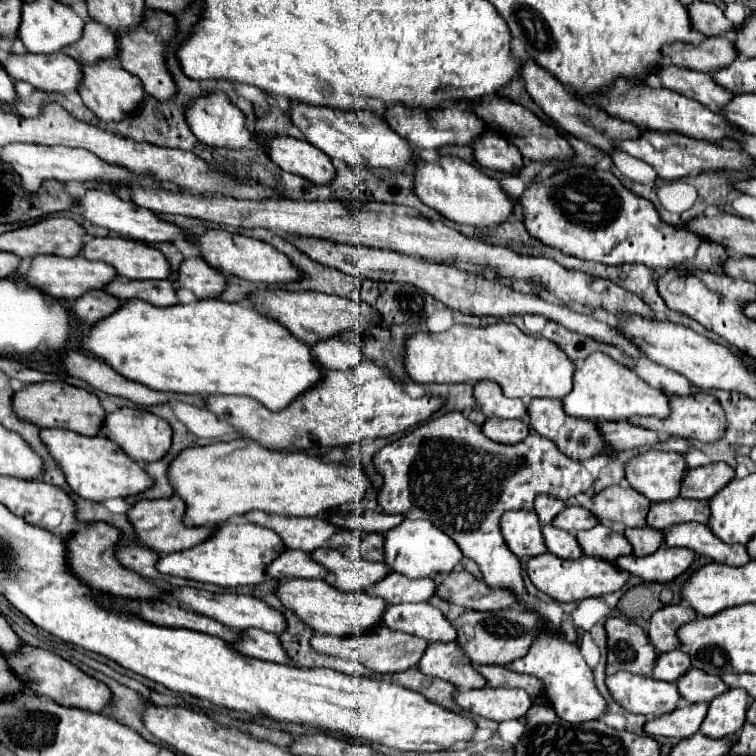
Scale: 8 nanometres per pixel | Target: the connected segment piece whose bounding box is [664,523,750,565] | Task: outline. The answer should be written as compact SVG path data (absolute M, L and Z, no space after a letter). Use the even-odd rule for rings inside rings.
M678 523L664 531L666 547L686 547L696 555L706 555L716 563L724 565L744 565L750 561L746 555L746 547L740 543L724 543L720 541L710 527L702 523Z

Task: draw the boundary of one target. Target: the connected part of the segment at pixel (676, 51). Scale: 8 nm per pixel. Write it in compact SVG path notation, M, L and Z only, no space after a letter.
M726 37L702 39L698 45L690 47L666 47L666 59L676 67L686 67L692 71L702 71L714 75L722 67L728 67L738 57L734 43Z

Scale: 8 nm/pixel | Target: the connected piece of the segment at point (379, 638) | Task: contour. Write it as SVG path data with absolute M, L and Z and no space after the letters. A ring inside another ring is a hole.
M376 625L368 633L350 635L350 637L332 637L332 635L316 635L314 633L310 639L310 645L314 651L318 651L322 655L350 659L354 663L368 667L374 673L392 675L392 673L416 667L418 659L422 657L422 651L426 649L426 639L418 639L418 637L402 633L402 631L390 631L384 625Z

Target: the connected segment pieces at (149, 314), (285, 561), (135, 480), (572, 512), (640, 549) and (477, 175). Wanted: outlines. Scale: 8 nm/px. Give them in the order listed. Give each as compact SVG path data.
M140 299L124 301L112 315L94 323L82 337L82 349L102 359L122 377L142 383L154 391L186 395L246 395L272 411L288 407L300 393L308 391L322 377L312 359L310 347L296 341L286 327L264 317L246 303L226 303L218 299L198 299L186 305L156 307Z
M286 549L282 551L274 561L266 565L266 575L270 579L292 579L292 577L304 577L304 579L326 579L326 569L318 567L318 563L312 563L310 555L306 551L294 551Z
M42 429L40 439L62 469L70 489L82 499L102 501L108 497L126 497L150 487L150 477L146 475L142 465L132 461L114 441L102 435L86 437L66 429Z
M568 505L568 507L564 507L564 509L554 517L554 521L552 521L554 527L564 529L564 531L568 531L568 533L578 533L578 531L582 531L582 529L590 529L590 527L594 527L596 523L598 523L598 521L594 519L594 515L592 515L588 509L580 507L580 505Z
M638 527L638 529L626 529L626 539L630 541L634 555L648 555L654 553L662 545L662 531L656 531L652 527Z
M438 157L432 163L418 159L414 179L416 179L414 191L420 197L420 201L438 209L446 219L460 225L472 225L478 229L498 227L510 219L516 205L516 201L500 185L498 179L484 175L480 169L458 157Z

